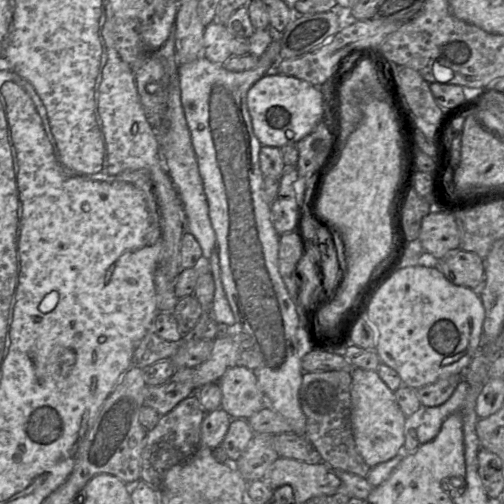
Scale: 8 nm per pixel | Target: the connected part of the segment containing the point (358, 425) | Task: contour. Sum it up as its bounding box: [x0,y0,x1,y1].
[351,368,406,468]

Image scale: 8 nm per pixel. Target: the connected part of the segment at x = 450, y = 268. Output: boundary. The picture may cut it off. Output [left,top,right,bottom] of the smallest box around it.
[436,249,485,290]

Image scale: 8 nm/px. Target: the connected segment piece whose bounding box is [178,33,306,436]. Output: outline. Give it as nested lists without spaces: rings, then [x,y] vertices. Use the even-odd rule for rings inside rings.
[[[274,33],[274,39],[266,49],[266,51],[259,58],[258,64],[256,67],[242,72],[233,72],[226,70],[222,64],[214,63],[205,58],[204,56],[196,59],[193,62],[180,65],[178,67],[178,76],[180,81],[181,89],[181,102],[183,110],[185,113],[185,118],[187,125],[191,134],[191,140],[193,148],[197,157],[199,173],[203,181],[204,192],[207,198],[208,207],[209,207],[209,217],[212,224],[212,227],[216,234],[216,249],[219,252],[219,263],[221,270],[221,280],[223,288],[230,304],[233,315],[236,319],[236,323],[239,324],[239,330],[242,332],[248,333],[254,340],[254,347],[258,353],[261,355],[261,364],[260,366],[253,370],[257,379],[258,384],[267,399],[267,403],[275,411],[285,417],[292,427],[292,432],[297,435],[304,435],[306,431],[306,417],[302,411],[300,401],[299,401],[299,389],[302,382],[303,370],[301,367],[301,356],[300,356],[300,345],[297,337],[297,330],[300,324],[300,318],[297,311],[297,306],[290,296],[283,279],[279,273],[279,260],[278,260],[278,250],[279,250],[279,240],[280,236],[274,228],[270,210],[270,204],[265,201],[265,192],[263,190],[264,175],[260,169],[260,149],[262,144],[256,137],[251,116],[249,114],[248,105],[247,105],[247,93],[249,89],[256,83],[260,78],[265,74],[271,72],[275,67],[278,61],[280,60],[280,50],[281,50],[281,33]]]

